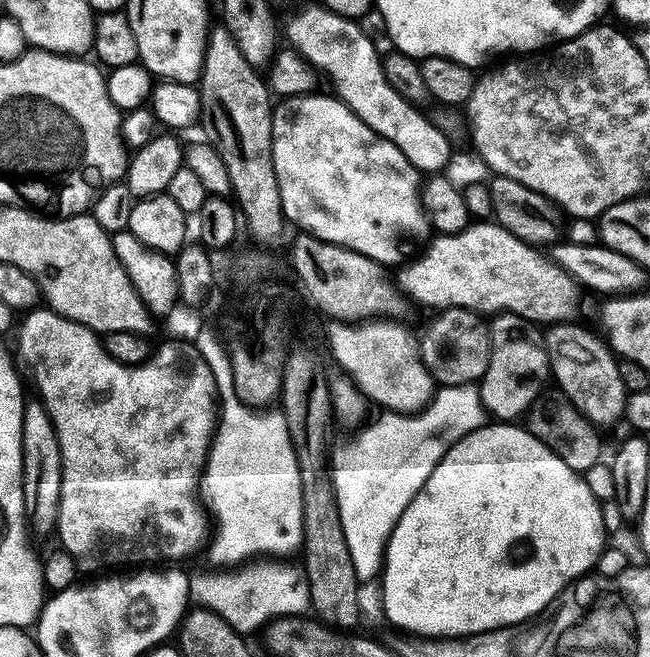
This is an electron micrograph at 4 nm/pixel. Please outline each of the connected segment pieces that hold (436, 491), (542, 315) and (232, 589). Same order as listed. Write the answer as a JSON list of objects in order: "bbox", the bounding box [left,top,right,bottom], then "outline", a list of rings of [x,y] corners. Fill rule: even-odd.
[{"bbox":[379,422,606,638],"outline":[[[488,422],[450,446],[438,466],[434,466],[430,478],[426,478],[424,488],[418,490],[410,506],[406,506],[402,518],[398,518],[384,551],[382,579],[379,584],[381,583],[380,596],[384,599],[384,616],[394,627],[401,628],[404,634],[411,634],[416,638],[465,638],[477,636],[480,632],[495,632],[500,628],[523,625],[539,617],[539,612],[552,599],[555,601],[569,585],[595,569],[596,559],[606,547],[604,519],[600,513],[601,501],[590,494],[590,486],[586,486],[581,473],[570,470],[570,466],[566,466],[566,462],[562,462],[558,454],[550,451],[527,427],[519,428],[520,426],[516,422]]]},{"bbox":[395,222,578,326],"outline":[[[472,222],[461,232],[440,234],[435,238],[437,240],[417,260],[409,259],[403,265],[404,272],[396,276],[395,283],[409,301],[417,300],[428,308],[436,308],[432,310],[465,308],[477,314],[511,314],[521,316],[536,326],[555,326],[567,321],[571,317],[568,315],[575,310],[578,285],[572,276],[545,253],[543,256],[539,247],[522,242],[499,224]]]},{"bbox":[188,566,312,634],"outline":[[[246,566],[239,574],[233,576],[195,576],[188,582],[188,590],[193,601],[199,602],[203,607],[209,608],[212,612],[217,612],[232,629],[241,634],[256,632],[264,623],[275,621],[282,616],[300,616],[309,611],[312,599],[310,590],[298,588],[288,588],[288,590],[276,590],[274,588],[258,588],[258,574],[254,574],[252,566]],[[244,582],[244,588],[242,588]],[[248,586],[256,586],[252,590],[246,590]]]}]

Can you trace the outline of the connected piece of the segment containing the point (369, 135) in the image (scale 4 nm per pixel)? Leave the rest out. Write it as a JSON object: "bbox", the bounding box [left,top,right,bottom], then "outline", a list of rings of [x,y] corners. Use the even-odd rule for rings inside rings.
{"bbox":[272,94,430,266],"outline":[[[332,94],[329,96],[316,95],[289,96],[281,99],[272,110],[272,157],[274,158],[274,174],[278,178],[278,194],[282,194],[282,210],[285,221],[292,223],[293,220],[307,235],[317,236],[331,244],[340,244],[343,248],[354,250],[366,258],[375,260],[378,264],[391,266],[391,264],[398,263],[397,265],[399,265],[409,255],[409,253],[407,254],[408,243],[411,240],[420,240],[427,232],[430,232],[428,216],[424,212],[424,205],[420,203],[421,173],[409,162],[406,154],[402,154],[402,150],[398,150],[398,146],[394,146],[394,142],[390,142],[374,130],[370,130],[370,126],[366,126],[366,122],[359,120],[345,106],[343,100]]]}

